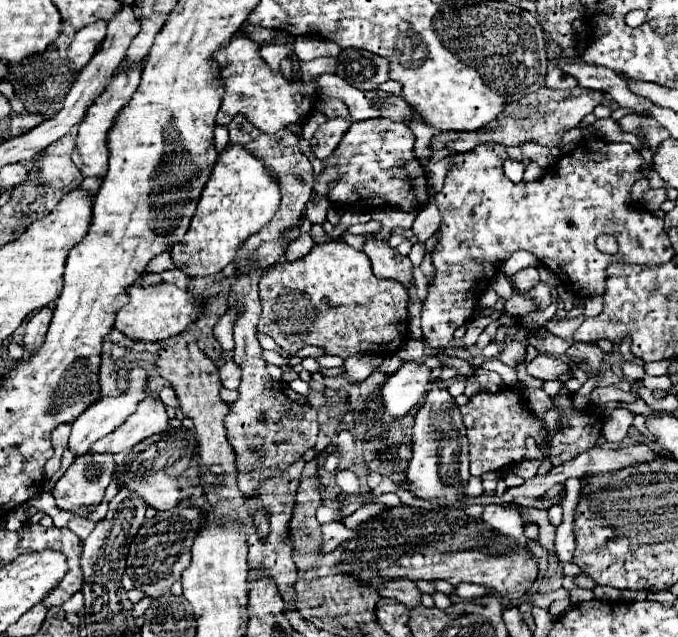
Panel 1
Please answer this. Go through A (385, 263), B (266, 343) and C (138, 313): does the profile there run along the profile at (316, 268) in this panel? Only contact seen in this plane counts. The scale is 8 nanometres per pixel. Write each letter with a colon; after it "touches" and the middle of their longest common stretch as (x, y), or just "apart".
A: touches (382, 277)
B: touches (275, 342)
C: apart

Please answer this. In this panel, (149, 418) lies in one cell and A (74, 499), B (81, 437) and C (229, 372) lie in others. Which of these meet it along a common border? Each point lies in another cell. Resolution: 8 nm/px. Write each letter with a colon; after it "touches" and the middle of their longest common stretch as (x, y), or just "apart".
A: touches (103, 453)
B: touches (118, 425)
C: apart

